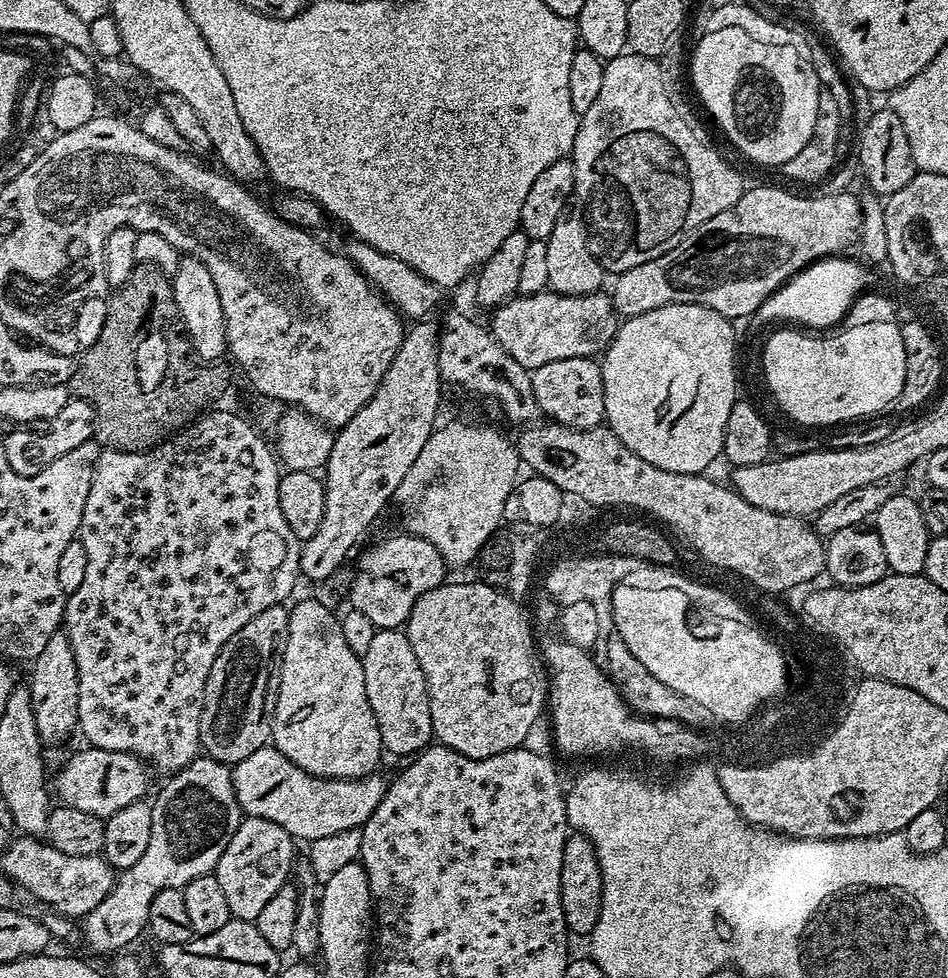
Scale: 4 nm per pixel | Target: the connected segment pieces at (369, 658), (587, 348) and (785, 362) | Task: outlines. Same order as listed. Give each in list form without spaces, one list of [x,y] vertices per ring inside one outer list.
[[[381,628],[374,634],[364,661],[366,698],[370,698],[370,710],[378,722],[385,753],[412,758],[433,743],[428,683],[418,666],[418,657],[410,647],[407,635],[395,628]]]
[[[551,290],[533,296],[517,294],[495,309],[491,316],[490,331],[498,338],[502,350],[506,350],[510,358],[522,362],[522,366],[529,370],[546,366],[546,362],[558,362],[558,358],[599,357],[608,343],[615,338],[618,327],[618,317],[616,307],[612,305],[612,297],[603,291],[591,292],[585,296],[563,296],[561,292]]]
[[[896,322],[867,323],[864,326],[855,326],[854,329],[841,327],[833,331],[833,336],[828,334],[810,334],[807,331],[791,332],[791,327],[784,326],[781,332],[776,332],[764,344],[764,380],[772,391],[772,396],[778,403],[784,404],[784,412],[792,420],[809,420],[812,424],[820,424],[825,420],[828,424],[840,424],[843,420],[856,420],[859,416],[872,416],[884,407],[895,405],[898,394],[902,394],[902,382],[906,382],[906,346],[902,346],[900,324]]]

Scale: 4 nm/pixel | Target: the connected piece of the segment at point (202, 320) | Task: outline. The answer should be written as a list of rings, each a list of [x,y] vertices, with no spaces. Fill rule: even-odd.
[[[181,255],[176,264],[176,273],[171,273],[172,293],[176,303],[176,314],[182,325],[182,331],[200,362],[216,362],[220,355],[228,352],[226,317],[222,310],[222,298],[218,298],[218,286],[210,278],[210,270],[198,258]]]

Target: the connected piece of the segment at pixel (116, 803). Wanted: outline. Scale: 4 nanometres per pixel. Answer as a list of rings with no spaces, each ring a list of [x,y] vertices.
[[[91,746],[84,747],[84,750],[78,751],[72,755],[63,766],[54,780],[54,792],[56,792],[65,807],[85,811],[86,814],[93,814],[100,819],[108,819],[123,806],[128,806],[131,802],[143,799],[148,788],[148,772],[145,761],[131,752],[106,751],[101,748]]]

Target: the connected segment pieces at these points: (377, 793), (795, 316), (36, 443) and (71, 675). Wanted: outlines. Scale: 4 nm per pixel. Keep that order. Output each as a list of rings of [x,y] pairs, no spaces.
[[[265,746],[254,750],[250,758],[242,758],[232,768],[234,782],[234,798],[238,802],[241,813],[245,817],[266,818],[270,822],[278,822],[297,841],[311,842],[318,838],[326,838],[329,834],[340,834],[342,830],[361,829],[364,823],[378,810],[378,802],[386,794],[389,781],[383,780],[380,774],[366,776],[362,780],[331,780],[325,776],[315,776],[290,762],[286,754],[282,754],[275,746]]]
[[[844,256],[825,257],[809,265],[803,271],[796,273],[792,279],[784,284],[778,291],[768,296],[766,302],[753,312],[749,322],[752,327],[760,328],[772,320],[784,320],[780,322],[792,322],[794,320],[800,322],[803,327],[814,330],[824,330],[826,326],[829,328],[835,327],[846,315],[849,307],[851,307],[855,298],[862,294],[867,289],[868,274],[865,265],[858,265],[852,260],[844,259]]]
[[[70,398],[62,410],[47,417],[41,428],[16,428],[5,440],[2,447],[6,450],[6,462],[10,462],[10,470],[23,476],[38,474],[50,462],[62,458],[70,450],[82,446],[87,440],[93,439],[96,427],[96,411],[90,399]]]
[[[63,631],[55,632],[46,642],[42,654],[38,654],[36,659],[31,661],[30,668],[32,673],[29,674],[26,687],[30,694],[30,702],[34,710],[34,722],[38,726],[38,734],[45,745],[56,744],[59,740],[67,738],[71,732],[77,731],[78,725],[78,666],[74,662],[74,652],[70,650],[70,642]]]

